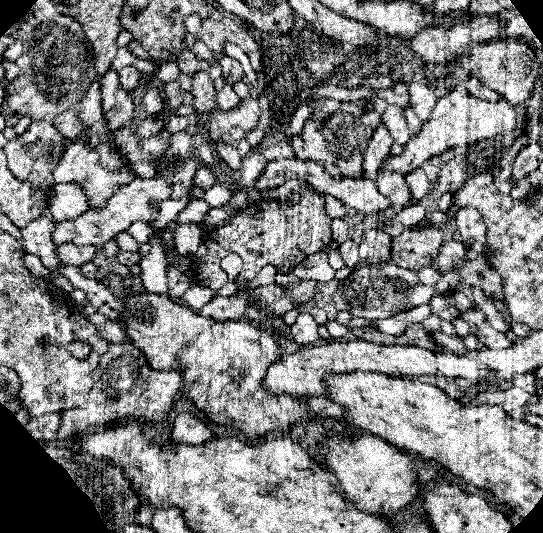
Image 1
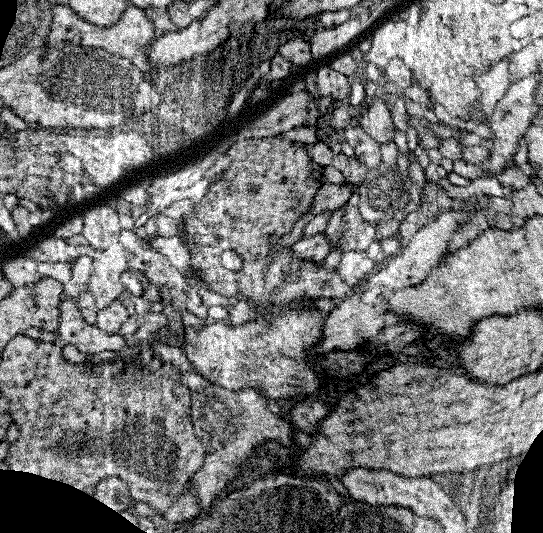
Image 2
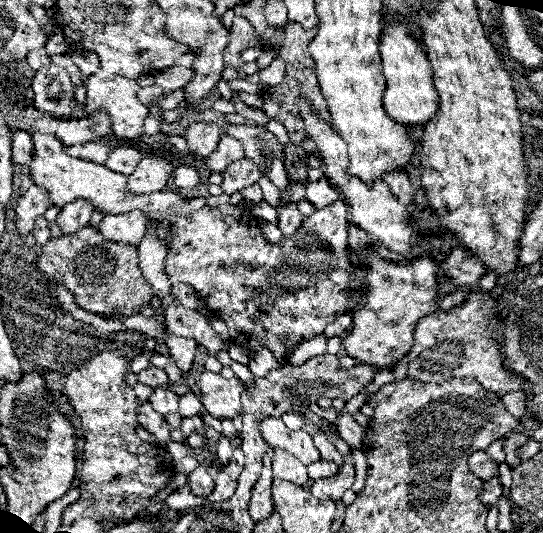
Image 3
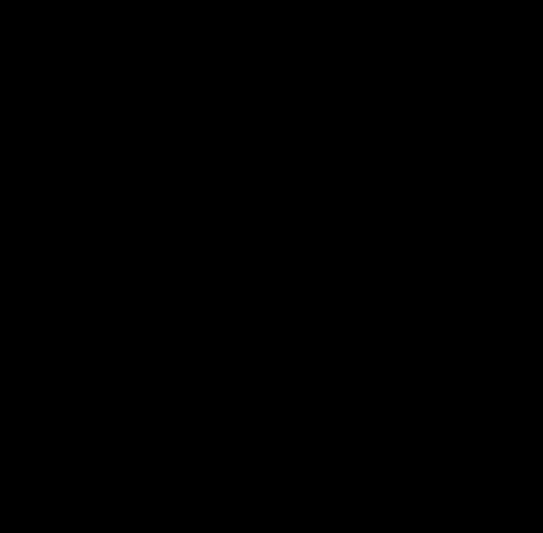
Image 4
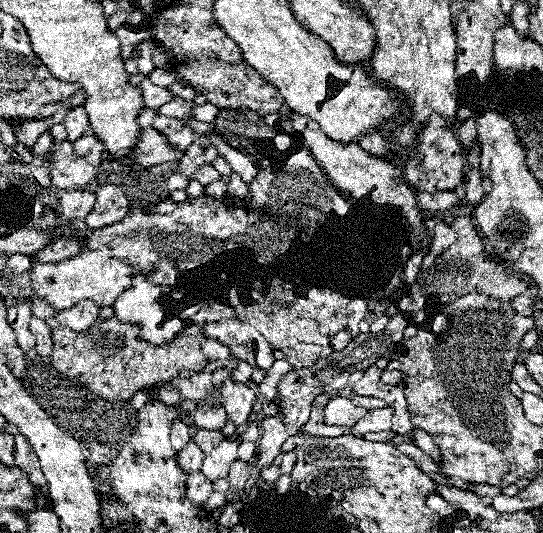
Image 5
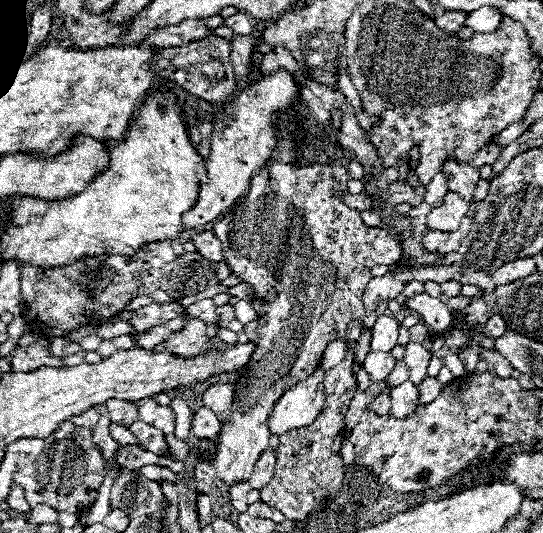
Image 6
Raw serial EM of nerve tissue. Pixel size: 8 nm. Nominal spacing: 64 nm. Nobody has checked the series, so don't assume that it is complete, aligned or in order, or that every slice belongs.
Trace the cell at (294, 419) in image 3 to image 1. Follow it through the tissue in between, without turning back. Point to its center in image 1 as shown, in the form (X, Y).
(126, 242)

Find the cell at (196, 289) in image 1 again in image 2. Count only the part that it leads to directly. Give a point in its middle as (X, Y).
(220, 314)

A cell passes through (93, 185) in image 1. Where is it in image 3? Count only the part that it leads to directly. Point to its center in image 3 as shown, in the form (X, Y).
(261, 504)

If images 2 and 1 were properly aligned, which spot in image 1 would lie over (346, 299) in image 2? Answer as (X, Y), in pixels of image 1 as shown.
(290, 351)

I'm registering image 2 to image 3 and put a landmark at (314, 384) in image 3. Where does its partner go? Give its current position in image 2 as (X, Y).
(170, 298)

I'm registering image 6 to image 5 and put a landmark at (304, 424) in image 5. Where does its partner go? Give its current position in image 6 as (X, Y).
(448, 252)

